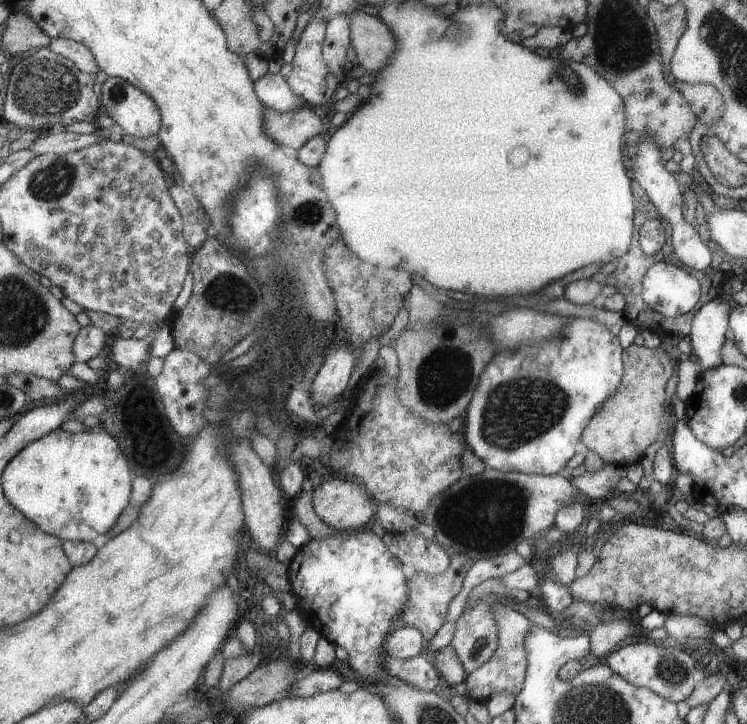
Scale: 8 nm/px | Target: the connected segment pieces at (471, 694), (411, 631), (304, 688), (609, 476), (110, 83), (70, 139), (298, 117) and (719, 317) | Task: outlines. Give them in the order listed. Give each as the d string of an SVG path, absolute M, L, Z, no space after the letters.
M503 604L492 607L492 611L499 629L499 646L495 647L493 656L487 662L464 678L465 695L468 700L473 699L485 702L491 695L497 695L500 692L504 692L507 695L517 695L524 686L527 668L524 637L528 630L529 620L518 611L505 608Z
M397 626L395 632L385 638L383 650L389 657L406 659L419 654L426 644L423 644L422 634L413 627Z
M314 668L312 673L299 678L288 689L288 696L308 697L339 688L341 676L328 668Z
M606 463L597 472L585 471L583 474L569 479L575 489L580 490L589 499L598 499L601 496L612 493L614 484L625 477L627 467L620 467L613 463Z
M107 77L100 86L103 108L109 118L115 122L116 129L133 138L147 138L158 134L161 128L161 113L158 111L158 105L150 97L134 85L117 77Z
M69 131L62 133L43 133L37 140L30 145L29 149L37 155L44 154L67 154L91 146L101 137L105 137L103 132L97 131L90 135L80 135Z
M306 104L288 113L276 113L263 106L264 133L281 146L297 150L314 136L323 136L323 122Z
M715 296L693 315L687 336L692 348L690 357L697 360L701 372L720 365L720 348L727 335L730 301Z

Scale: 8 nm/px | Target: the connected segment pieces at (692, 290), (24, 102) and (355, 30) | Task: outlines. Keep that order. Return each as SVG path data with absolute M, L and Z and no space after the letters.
M657 261L644 274L640 286L643 302L662 317L689 312L699 296L699 282L679 265Z
M49 47L40 48L14 66L8 83L7 104L2 106L2 118L9 126L17 126L24 131L41 131L53 124L68 125L80 120L95 123L95 110L99 108L99 102L91 86L93 75L83 72L75 61L53 52Z
M353 9L345 16L357 64L366 70L366 74L377 72L395 48L394 36L388 26L371 11Z

